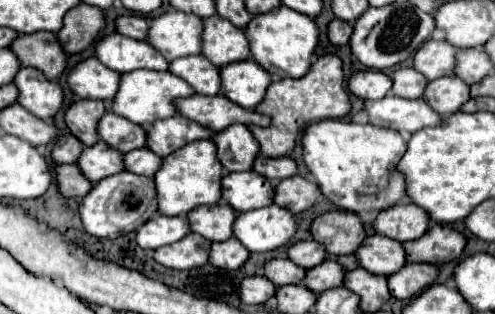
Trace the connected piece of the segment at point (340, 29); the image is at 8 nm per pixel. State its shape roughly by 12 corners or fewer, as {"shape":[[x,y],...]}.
{"shape":[[332,20],[328,40],[334,46],[348,44],[352,24]]}

